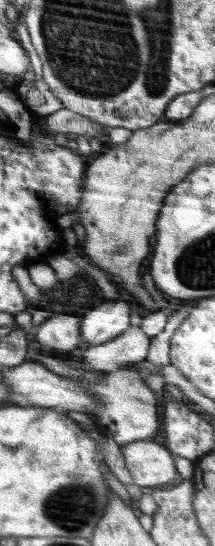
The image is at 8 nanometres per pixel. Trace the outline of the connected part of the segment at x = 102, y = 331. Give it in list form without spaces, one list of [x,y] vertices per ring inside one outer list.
[[[106,300],[95,308],[87,311],[80,318],[80,338],[82,346],[100,345],[119,337],[129,326],[129,306],[127,300]]]

